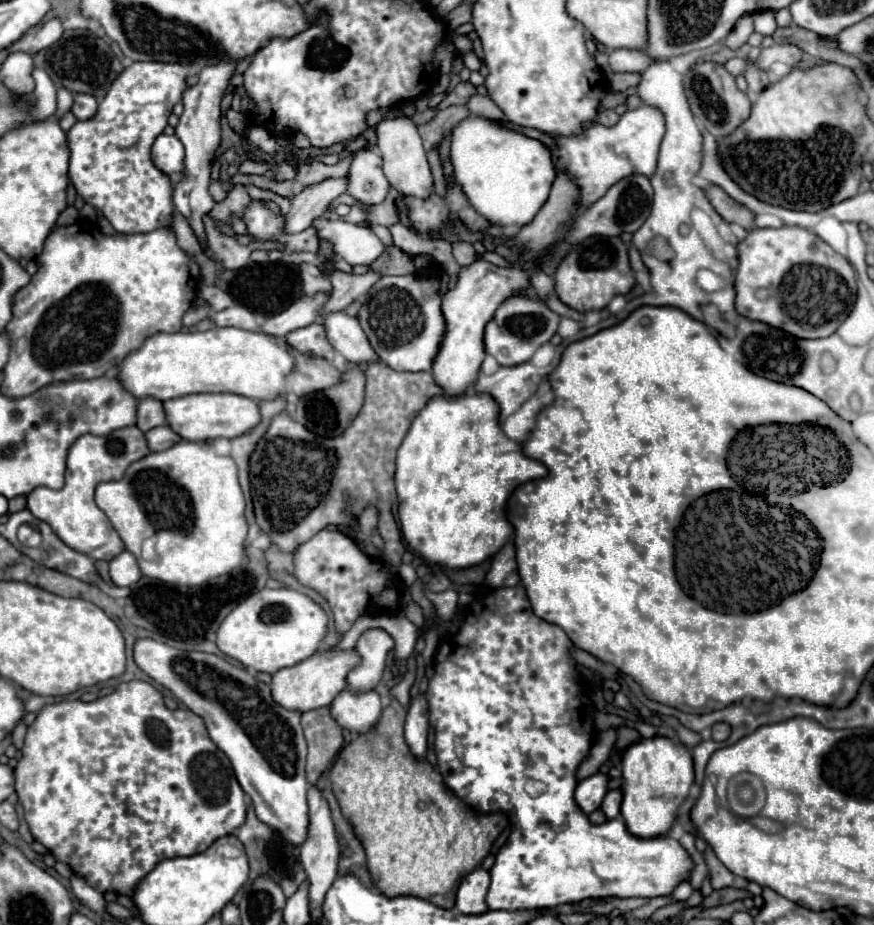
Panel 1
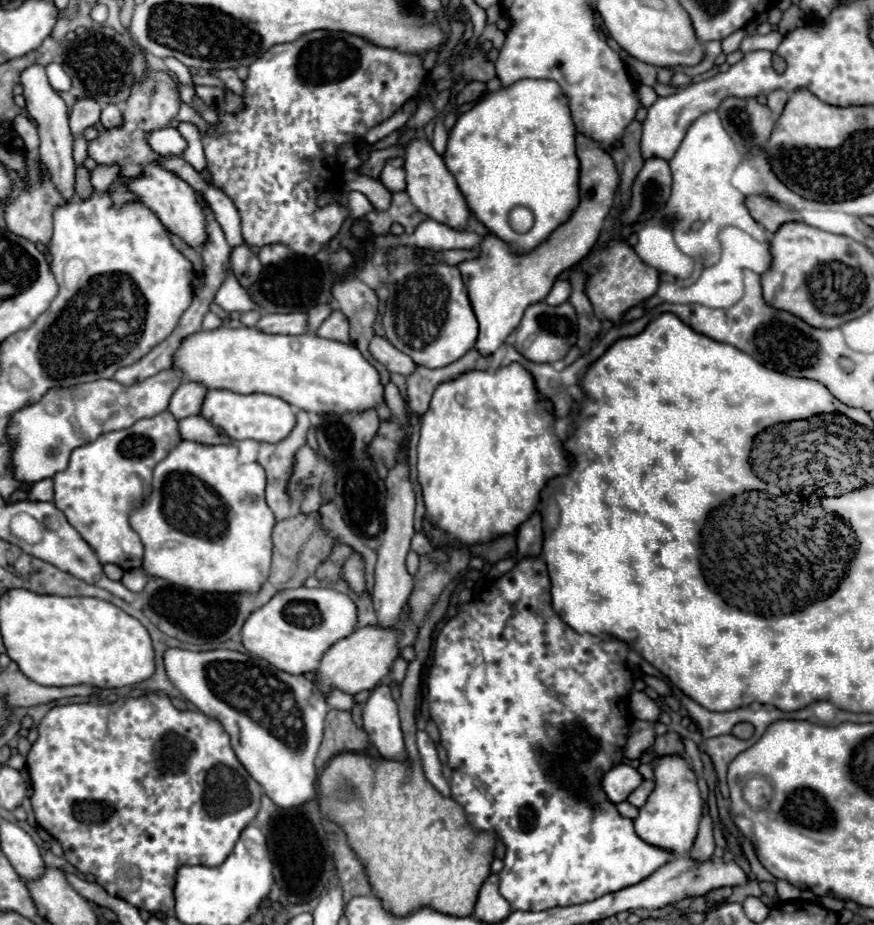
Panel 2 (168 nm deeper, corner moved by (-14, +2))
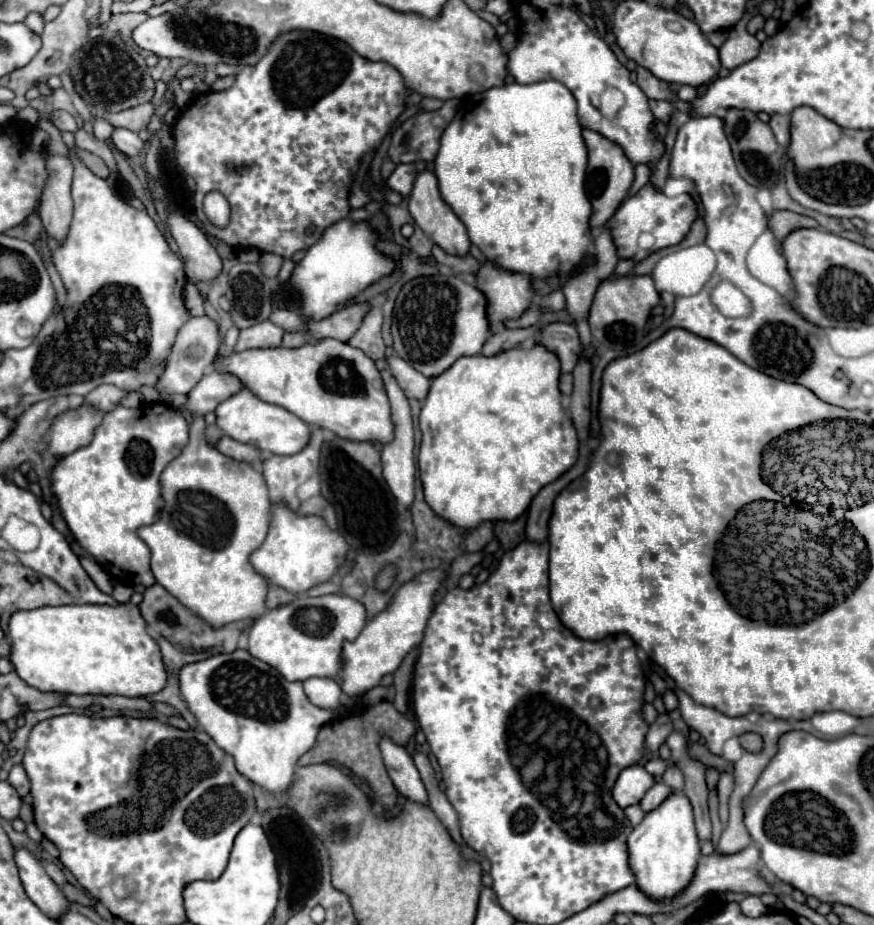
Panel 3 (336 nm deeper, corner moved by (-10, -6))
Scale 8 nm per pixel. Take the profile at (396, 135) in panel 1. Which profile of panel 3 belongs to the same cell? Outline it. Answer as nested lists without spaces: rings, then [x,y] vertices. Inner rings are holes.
[[[424,171],[416,177],[414,181],[414,189],[412,189],[412,195],[410,195],[410,201],[408,201],[408,209],[410,209],[410,215],[414,217],[416,225],[438,245],[442,247],[446,253],[450,255],[468,255],[470,251],[470,239],[468,239],[468,233],[464,229],[464,223],[456,217],[456,213],[452,213],[452,209],[448,209],[448,205],[442,201],[440,197],[440,191],[438,191],[438,181],[434,177],[434,173],[430,171]]]

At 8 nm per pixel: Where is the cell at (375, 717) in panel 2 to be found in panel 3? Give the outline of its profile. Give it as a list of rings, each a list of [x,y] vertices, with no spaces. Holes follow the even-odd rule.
[[[388,737],[382,739],[380,743],[382,757],[388,769],[388,775],[396,789],[410,801],[428,805],[428,793],[424,789],[424,783],[420,779],[420,773],[412,761],[412,757],[406,753],[404,747],[392,743]]]

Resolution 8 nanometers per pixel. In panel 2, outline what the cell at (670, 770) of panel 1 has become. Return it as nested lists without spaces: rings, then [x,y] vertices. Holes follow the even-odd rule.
[[[674,753],[664,755],[654,765],[654,789],[648,795],[644,807],[640,807],[640,815],[634,819],[634,827],[640,839],[650,845],[674,851],[674,855],[686,853],[698,833],[698,823],[702,817],[702,797],[698,789],[698,781],[688,761]]]

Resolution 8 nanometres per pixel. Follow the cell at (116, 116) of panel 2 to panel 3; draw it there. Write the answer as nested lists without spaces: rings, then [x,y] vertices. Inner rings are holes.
[[[118,127],[112,133],[112,141],[128,157],[138,157],[142,153],[142,149],[144,149],[144,141],[134,131],[128,131],[128,129],[122,129],[122,127]]]

